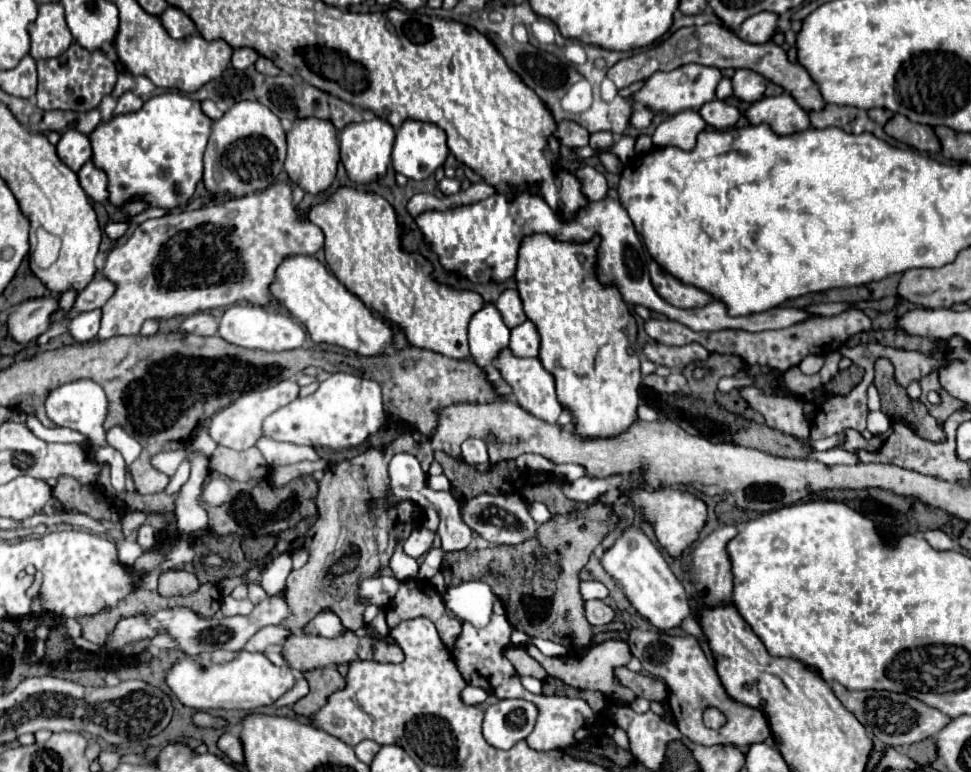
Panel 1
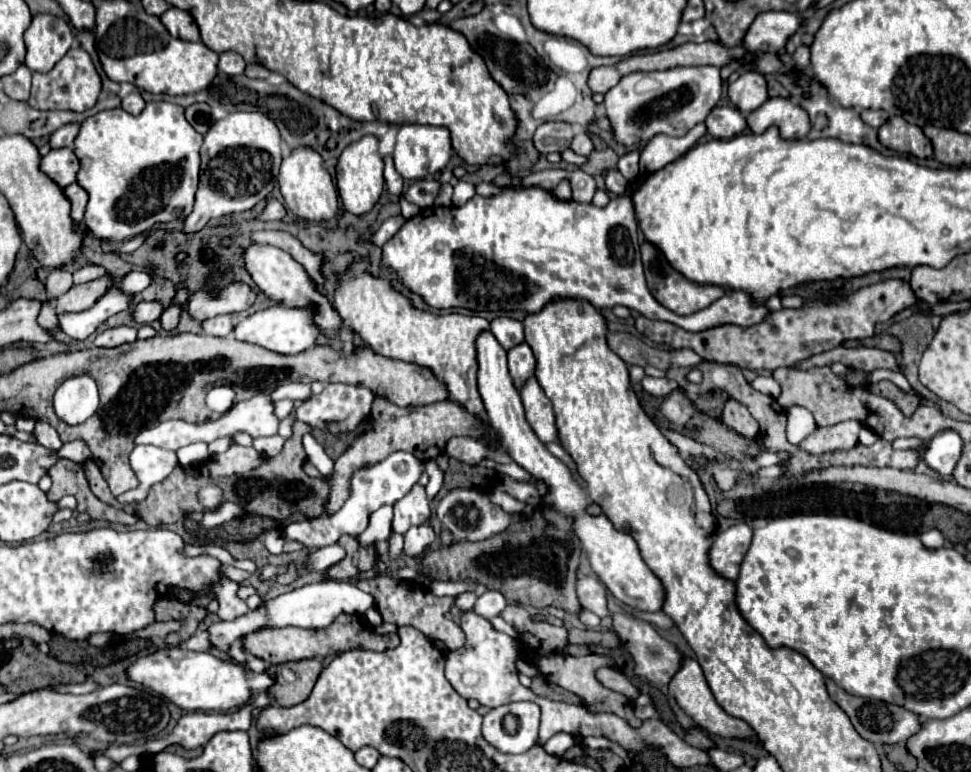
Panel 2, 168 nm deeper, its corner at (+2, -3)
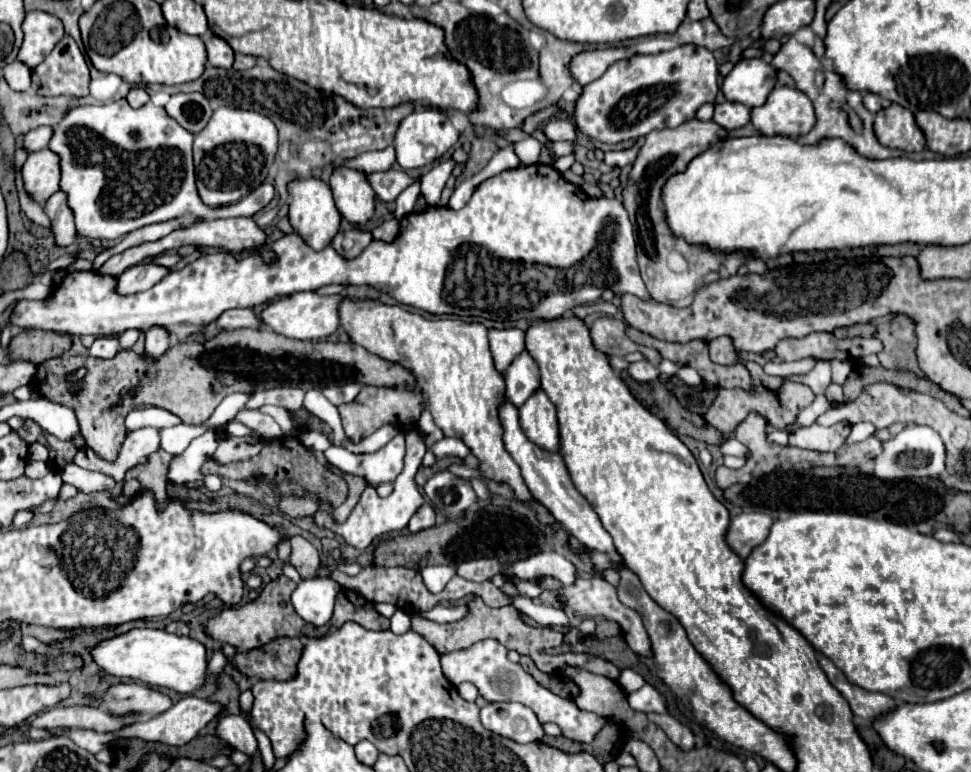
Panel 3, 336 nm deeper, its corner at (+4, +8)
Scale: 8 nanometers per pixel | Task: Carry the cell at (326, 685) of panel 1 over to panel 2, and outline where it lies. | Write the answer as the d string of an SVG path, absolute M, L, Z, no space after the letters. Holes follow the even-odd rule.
M323 659L285 663L285 665L277 665L275 671L271 667L269 673L275 675L275 679L277 679L277 683L271 689L275 705L295 707L295 705L303 703L311 695L321 671L323 671ZM289 675L295 679L287 681Z

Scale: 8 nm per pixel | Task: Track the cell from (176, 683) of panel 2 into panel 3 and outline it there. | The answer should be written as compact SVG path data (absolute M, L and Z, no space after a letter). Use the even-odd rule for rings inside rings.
M133 628L109 640L101 640L91 648L93 662L117 678L133 678L151 686L171 688L181 694L191 694L203 686L207 678L207 652L203 644L189 636L169 634L153 628Z

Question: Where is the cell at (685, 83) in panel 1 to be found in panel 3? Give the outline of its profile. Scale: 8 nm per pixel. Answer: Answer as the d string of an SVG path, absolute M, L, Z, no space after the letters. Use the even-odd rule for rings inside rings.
M683 44L655 56L619 60L611 64L601 78L583 86L573 108L575 126L581 134L605 144L641 138L661 128L677 128L695 118L699 106L715 102L719 92L717 76L713 54L695 44Z

